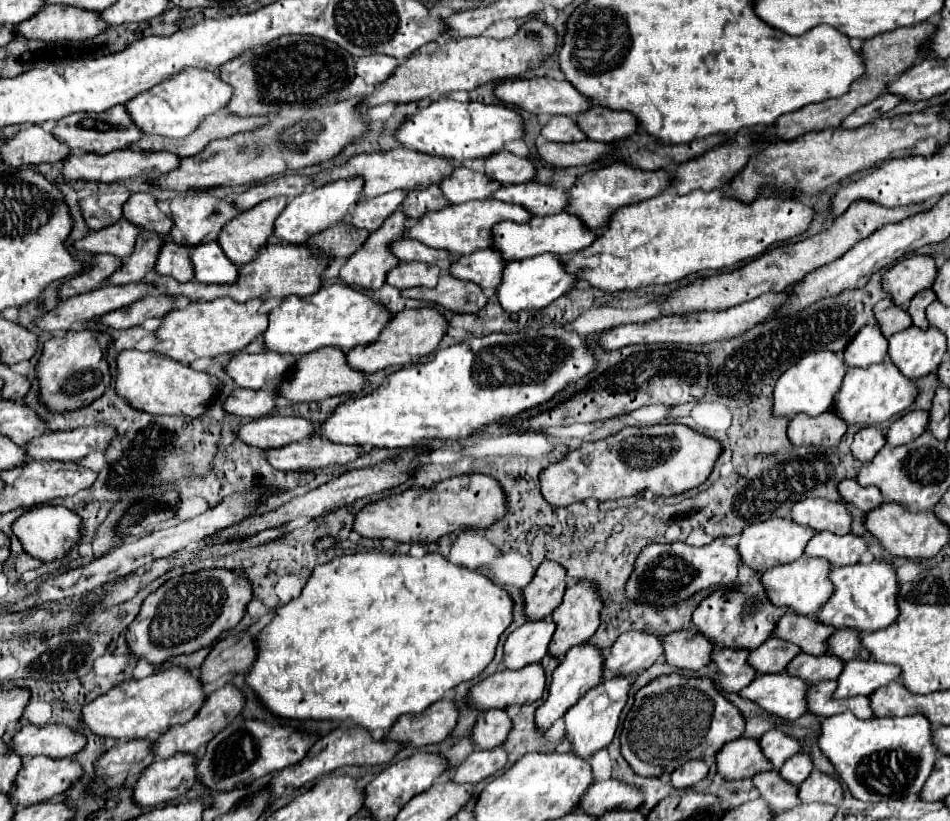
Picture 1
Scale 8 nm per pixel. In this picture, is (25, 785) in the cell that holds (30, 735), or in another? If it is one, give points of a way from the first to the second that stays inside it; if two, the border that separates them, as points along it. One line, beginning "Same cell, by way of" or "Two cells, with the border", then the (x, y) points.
Two cells, with the border (23, 758), (37, 756), (53, 757), (54, 759), (73, 756), (76, 757)

